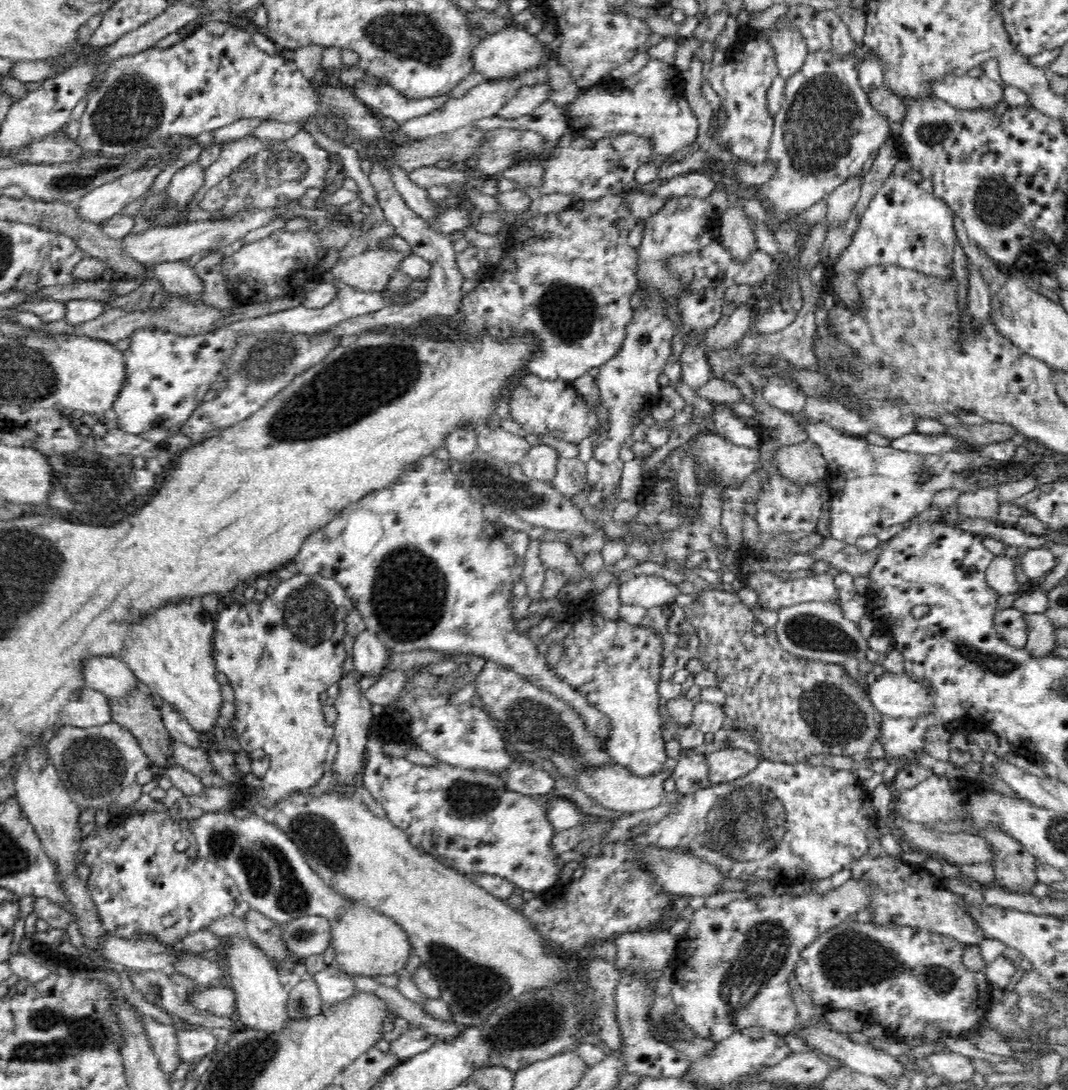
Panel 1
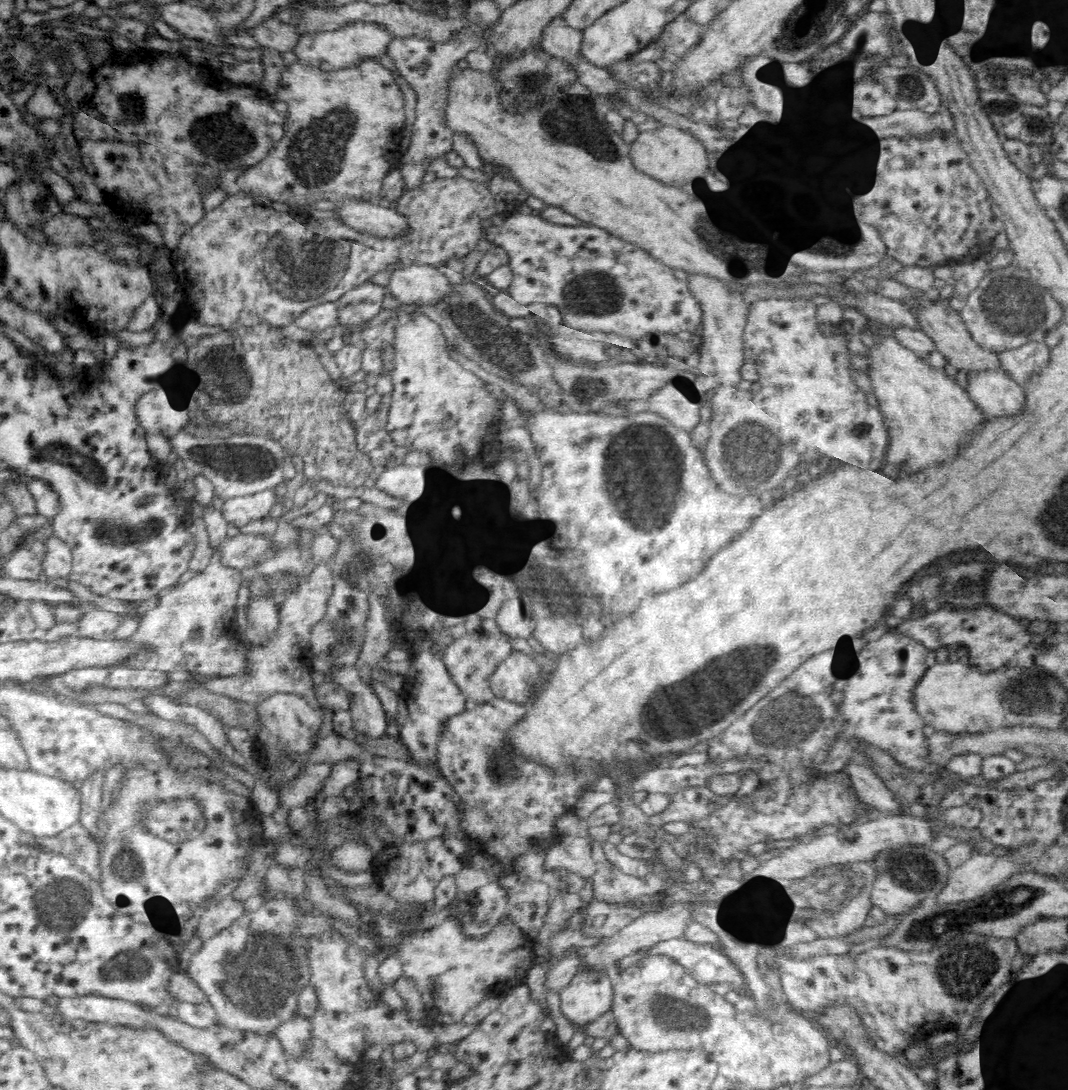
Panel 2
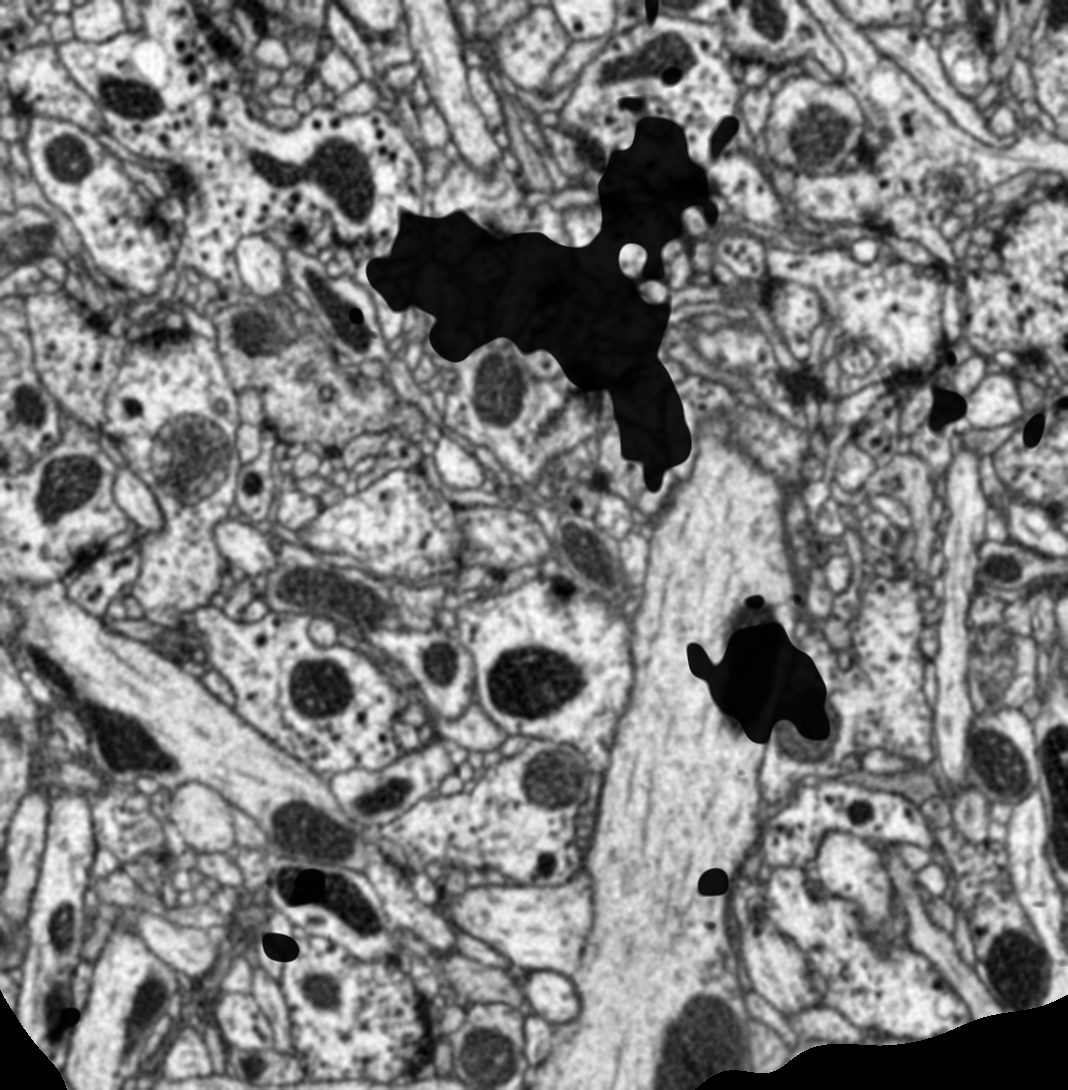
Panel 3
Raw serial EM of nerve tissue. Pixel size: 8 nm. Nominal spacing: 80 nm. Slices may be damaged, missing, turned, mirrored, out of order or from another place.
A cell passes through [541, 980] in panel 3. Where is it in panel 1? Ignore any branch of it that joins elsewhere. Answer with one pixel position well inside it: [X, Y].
[110, 677]

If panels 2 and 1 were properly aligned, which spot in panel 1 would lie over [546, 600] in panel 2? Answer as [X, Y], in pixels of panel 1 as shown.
[509, 477]

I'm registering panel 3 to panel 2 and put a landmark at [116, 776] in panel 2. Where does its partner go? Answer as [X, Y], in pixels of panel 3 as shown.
[584, 79]

